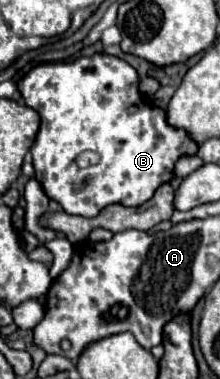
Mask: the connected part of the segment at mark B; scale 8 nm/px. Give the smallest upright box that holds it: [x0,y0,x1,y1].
[17,53,197,217]

